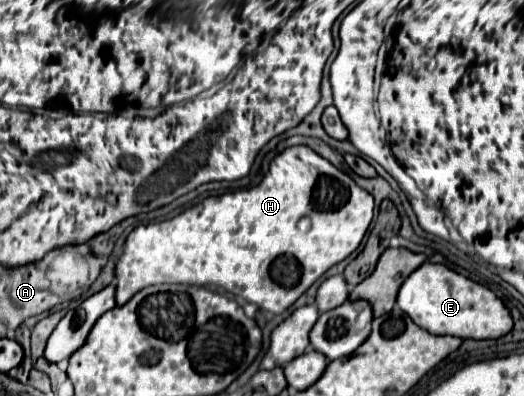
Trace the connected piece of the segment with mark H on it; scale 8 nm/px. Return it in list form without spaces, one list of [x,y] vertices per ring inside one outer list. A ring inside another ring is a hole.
[[[305,144],[299,146],[291,146],[285,148],[281,154],[277,154],[271,162],[271,170],[267,172],[267,176],[263,178],[263,182],[255,188],[249,190],[239,190],[239,192],[229,192],[223,196],[209,196],[205,198],[201,204],[169,218],[163,222],[153,222],[147,226],[137,226],[129,236],[127,236],[127,244],[123,250],[123,256],[117,262],[115,274],[117,274],[117,306],[123,306],[131,296],[135,296],[139,290],[153,286],[153,284],[165,284],[165,282],[179,282],[179,284],[191,284],[191,286],[221,286],[227,292],[241,296],[247,302],[257,304],[263,312],[273,312],[273,314],[283,314],[303,292],[309,290],[309,286],[319,280],[331,266],[339,264],[341,260],[345,260],[353,250],[357,250],[357,246],[361,244],[369,224],[373,220],[373,196],[369,196],[369,192],[365,192],[363,188],[359,188],[351,176],[347,176],[345,172],[341,172],[339,168],[335,168],[329,160],[325,160],[323,156],[319,156],[315,150],[311,150]]]

